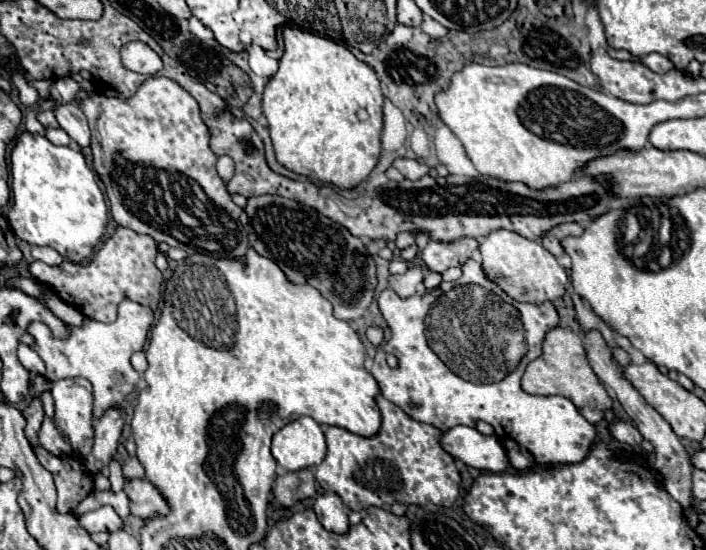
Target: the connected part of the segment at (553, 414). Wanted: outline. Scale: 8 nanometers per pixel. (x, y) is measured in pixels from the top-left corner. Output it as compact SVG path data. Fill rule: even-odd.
M383 290L379 294L379 312L391 328L391 340L381 346L381 354L391 352L399 360L397 368L389 368L387 362L381 360L373 364L371 374L379 382L381 394L389 402L399 406L409 418L431 424L443 432L457 424L475 426L477 420L485 420L495 428L495 434L509 456L509 464L515 470L581 462L595 442L595 426L589 424L579 414L579 410L575 410L571 400L563 396L533 396L523 392L521 388L525 366L541 356L541 344L547 330L553 330L559 324L555 306L551 302L545 302L541 306L521 304L507 296L507 302L511 302L511 306L521 314L529 352L513 372L499 378L497 382L469 382L455 376L447 366L443 366L443 362L439 362L439 358L435 358L435 354L431 354L431 348L427 346L427 338L423 334L423 318L427 316L431 302L435 302L435 292L431 290L423 296L415 294L405 300L397 294L391 294L391 290ZM411 402L417 402L419 408L413 408Z

